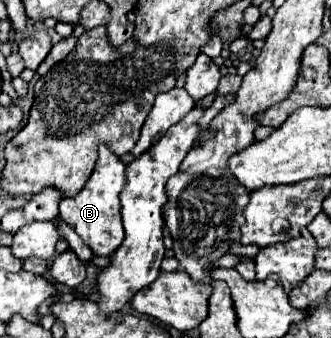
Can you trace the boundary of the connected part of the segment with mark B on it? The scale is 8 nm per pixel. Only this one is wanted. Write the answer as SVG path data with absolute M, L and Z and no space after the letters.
M99 146L99 160L83 190L73 198L63 198L59 204L61 210L59 216L81 236L81 240L97 256L111 256L125 238L121 222L121 204L119 204L119 194L127 184L125 168L127 166L109 146Z

